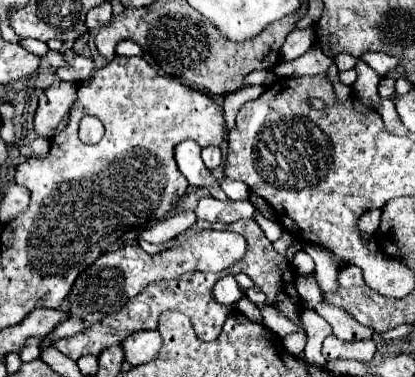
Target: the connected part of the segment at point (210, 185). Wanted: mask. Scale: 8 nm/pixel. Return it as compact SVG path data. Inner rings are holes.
M181 142L175 148L175 160L177 166L181 170L181 174L187 178L187 182L191 186L203 186L211 192L213 198L217 200L227 200L225 192L219 188L219 184L213 180L211 172L205 168L203 160L201 160L201 146L197 142Z

